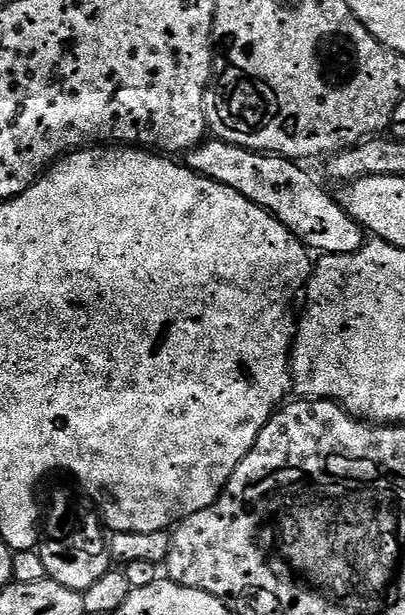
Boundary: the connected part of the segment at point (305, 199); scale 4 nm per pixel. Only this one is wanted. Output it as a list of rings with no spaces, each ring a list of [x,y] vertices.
[[[209,138],[187,153],[187,167],[209,180],[231,186],[231,190],[243,194],[243,198],[255,202],[255,206],[265,212],[270,212],[314,253],[327,256],[355,254],[367,242],[364,226],[355,222],[355,218],[351,218],[351,214],[347,214],[347,210],[337,203],[334,193],[329,193],[305,169],[308,167],[296,160],[270,156],[267,152],[252,152],[249,148],[228,144],[225,140]]]

